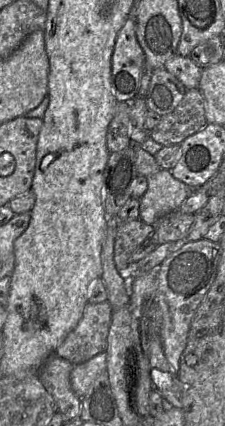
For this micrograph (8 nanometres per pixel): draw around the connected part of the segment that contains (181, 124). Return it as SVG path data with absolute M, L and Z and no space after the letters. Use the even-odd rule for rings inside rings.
M200 88L187 90L179 105L169 114L162 116L160 123L150 132L150 137L163 146L181 143L189 136L207 126L205 100Z

